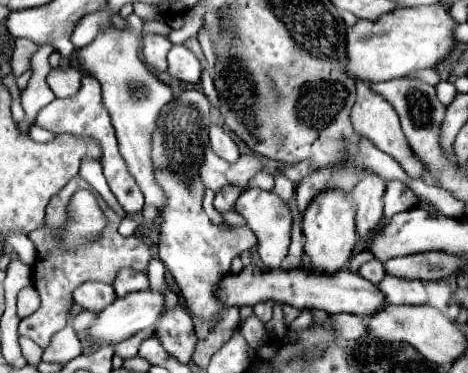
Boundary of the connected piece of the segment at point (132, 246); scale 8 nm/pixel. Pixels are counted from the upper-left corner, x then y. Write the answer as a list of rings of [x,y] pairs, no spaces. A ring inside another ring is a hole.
[[[74,177],[58,195],[52,197],[50,205],[46,207],[46,223],[48,225],[44,225],[44,227],[40,227],[40,231],[32,231],[28,235],[36,243],[36,249],[38,249],[38,259],[34,263],[32,281],[34,281],[34,287],[38,289],[38,293],[40,293],[42,305],[40,305],[40,309],[36,313],[32,313],[30,317],[26,317],[26,319],[20,321],[20,329],[18,329],[20,335],[30,337],[42,349],[48,347],[52,335],[56,335],[58,331],[62,331],[66,327],[68,303],[70,303],[72,291],[78,287],[78,283],[84,283],[84,281],[90,281],[90,279],[112,283],[114,277],[116,277],[116,273],[120,269],[124,269],[124,267],[130,267],[134,271],[146,271],[148,261],[150,261],[150,249],[148,249],[148,245],[142,239],[138,239],[138,237],[122,237],[118,233],[120,221],[122,221],[122,217],[114,209],[110,209],[106,205],[106,201],[82,177]],[[78,189],[88,189],[88,191],[92,191],[96,195],[96,199],[100,201],[100,209],[104,211],[104,215],[108,219],[108,225],[102,231],[100,239],[96,239],[90,245],[84,245],[84,249],[76,249],[74,253],[66,253],[66,251],[62,251],[58,247],[58,237],[62,235],[64,221],[68,219],[68,213],[66,213],[68,201],[72,199],[72,195]]]

